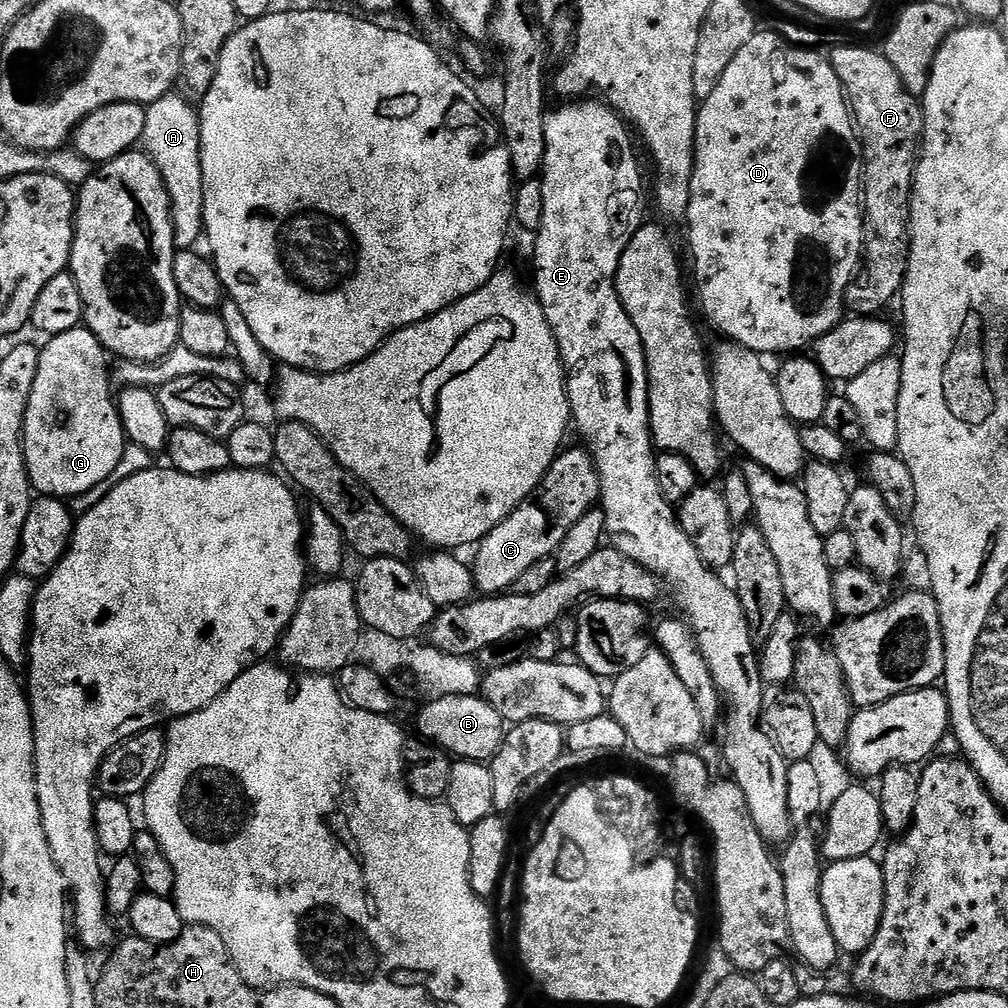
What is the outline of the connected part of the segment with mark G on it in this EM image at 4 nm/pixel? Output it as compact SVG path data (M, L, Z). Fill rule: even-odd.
M81 326L63 332L57 336L51 337L47 341L48 345L40 348L40 361L38 362L38 378L34 378L34 390L30 394L30 402L26 406L26 422L24 423L24 457L26 458L26 466L28 473L32 479L33 489L40 496L55 496L57 498L71 498L76 495L86 494L91 487L96 486L100 482L106 482L114 473L114 468L118 466L122 460L124 447L126 445L126 437L124 434L124 423L120 417L120 409L117 401L112 400L112 391L114 385L110 379L110 356L104 347L101 346L100 340L90 331L87 326Z

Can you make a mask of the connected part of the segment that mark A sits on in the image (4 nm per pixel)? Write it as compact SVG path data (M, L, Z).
M169 94L147 105L143 151L158 166L164 189L172 199L172 225L177 249L192 250L204 236L204 187L202 186L202 150L200 114L197 105L179 94Z

